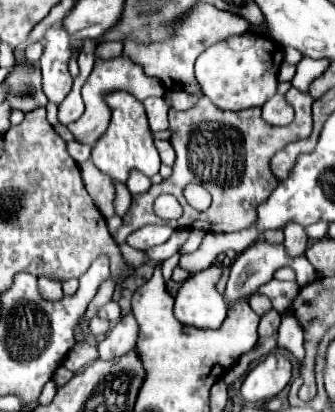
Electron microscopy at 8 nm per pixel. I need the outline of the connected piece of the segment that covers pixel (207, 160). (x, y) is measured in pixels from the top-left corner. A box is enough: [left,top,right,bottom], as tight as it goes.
[115,87,313,245]

